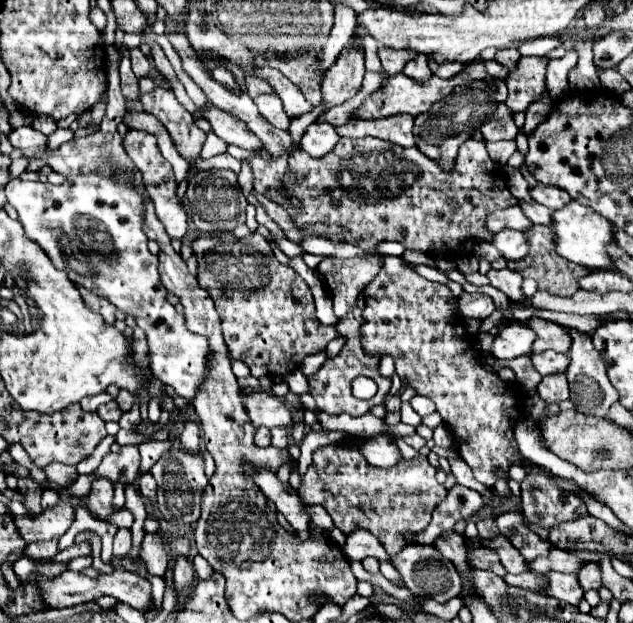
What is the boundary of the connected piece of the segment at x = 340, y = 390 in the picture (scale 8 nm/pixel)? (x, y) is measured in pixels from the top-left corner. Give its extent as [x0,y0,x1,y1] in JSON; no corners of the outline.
[308,296,392,416]

